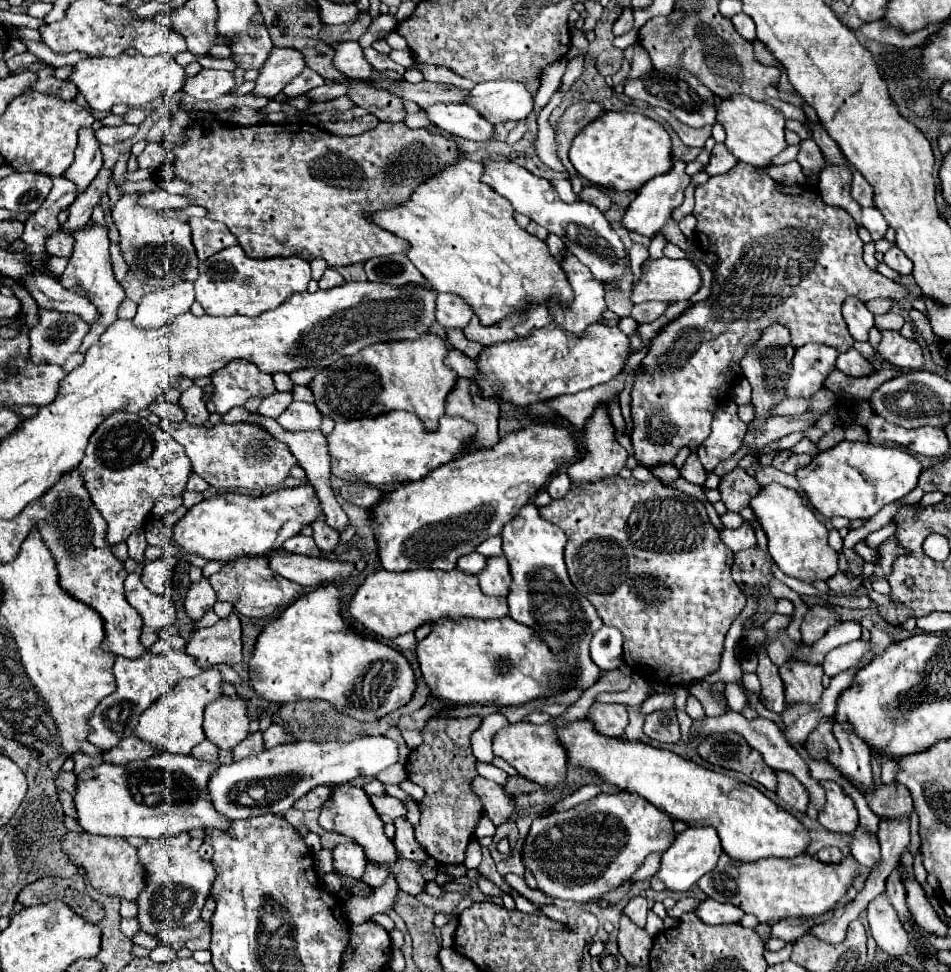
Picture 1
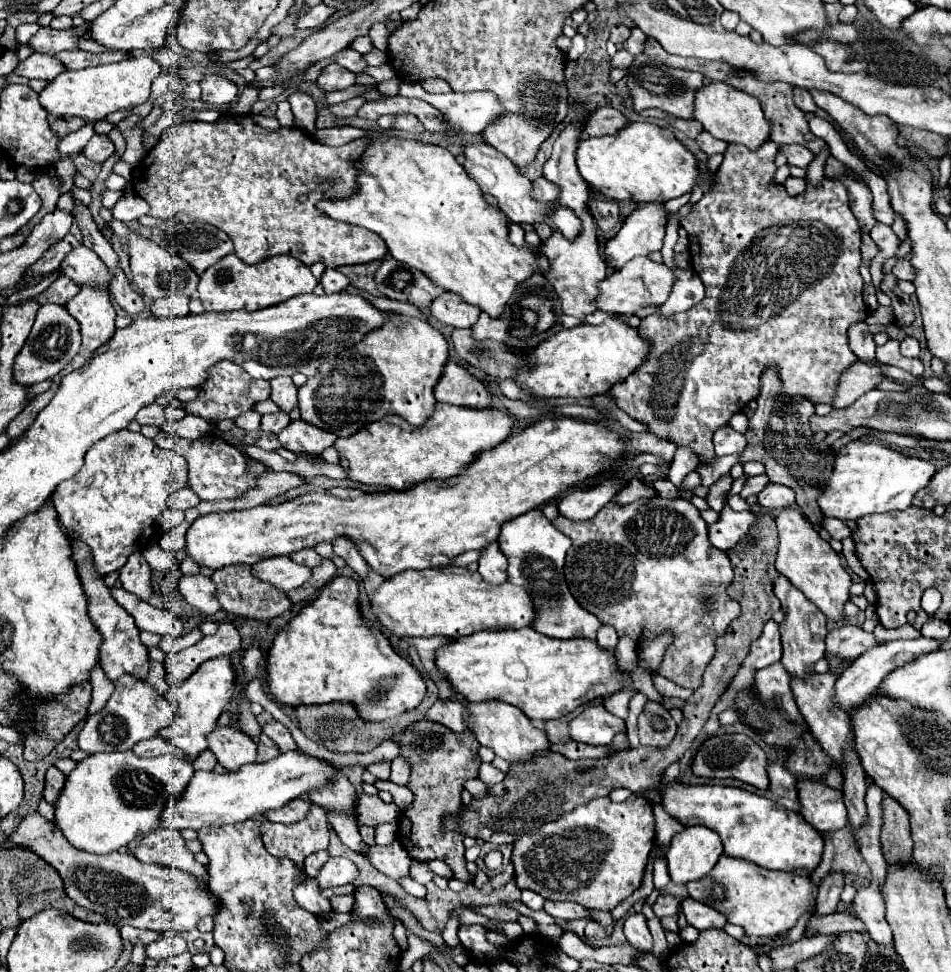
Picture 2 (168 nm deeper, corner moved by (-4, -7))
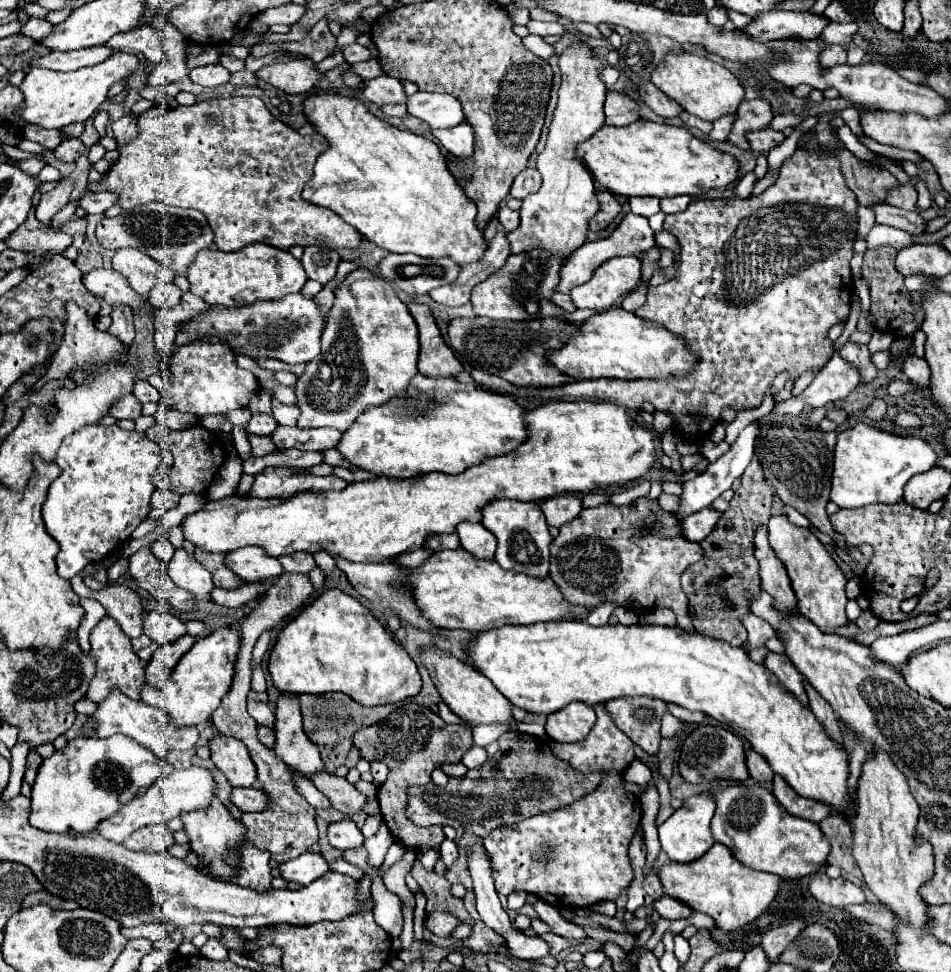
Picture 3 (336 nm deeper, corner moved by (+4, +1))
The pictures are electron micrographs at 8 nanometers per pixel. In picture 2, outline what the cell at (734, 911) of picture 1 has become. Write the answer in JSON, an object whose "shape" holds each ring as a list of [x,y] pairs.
{"shape":[[[690,897],[682,899],[680,909],[682,909],[682,913],[684,913],[684,917],[686,917],[688,925],[696,927],[698,931],[714,929],[714,927],[718,927],[718,929],[720,929],[720,927],[724,927],[724,925],[726,925],[724,917],[722,917],[716,909],[708,907],[706,903],[694,901],[694,899],[690,899]]]}

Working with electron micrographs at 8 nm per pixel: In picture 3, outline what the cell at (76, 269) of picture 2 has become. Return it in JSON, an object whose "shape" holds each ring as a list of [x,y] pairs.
{"shape":[[[104,267],[92,269],[82,277],[82,281],[92,295],[102,297],[108,305],[124,303],[124,305],[130,305],[132,309],[148,309],[146,307],[148,299],[132,291],[130,283],[118,271],[104,269]]]}

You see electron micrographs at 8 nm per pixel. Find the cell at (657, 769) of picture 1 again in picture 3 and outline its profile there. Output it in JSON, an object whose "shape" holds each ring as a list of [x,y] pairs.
{"shape":[[[760,785],[718,787],[718,789],[710,791],[710,797],[716,803],[716,817],[714,817],[714,829],[712,829],[714,839],[718,843],[730,847],[732,855],[736,859],[740,859],[742,863],[746,863],[748,867],[752,867],[756,871],[768,871],[768,873],[780,875],[782,879],[800,879],[810,873],[816,873],[826,863],[826,857],[830,853],[830,843],[824,837],[824,833],[820,831],[820,827],[812,821],[792,817],[788,811],[784,811],[780,807],[778,799],[770,791],[762,789]]]}

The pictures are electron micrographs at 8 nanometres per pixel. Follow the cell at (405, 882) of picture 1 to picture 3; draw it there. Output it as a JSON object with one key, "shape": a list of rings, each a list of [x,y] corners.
{"shape":[[[344,819],[344,821],[332,823],[328,827],[328,841],[330,841],[332,847],[336,847],[340,851],[346,851],[346,849],[362,847],[364,835],[350,819]]]}

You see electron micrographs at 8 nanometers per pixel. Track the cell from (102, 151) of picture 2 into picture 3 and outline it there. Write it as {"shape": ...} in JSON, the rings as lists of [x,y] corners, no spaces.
{"shape":[[[66,139],[54,149],[54,155],[62,161],[76,161],[84,151],[86,151],[86,147],[80,139]]]}

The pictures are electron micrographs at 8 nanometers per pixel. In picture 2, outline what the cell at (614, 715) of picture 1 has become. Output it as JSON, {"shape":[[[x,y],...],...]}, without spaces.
{"shape":[[[590,705],[570,721],[568,737],[586,745],[608,745],[612,737],[624,729],[624,721],[608,713],[604,705]]]}

